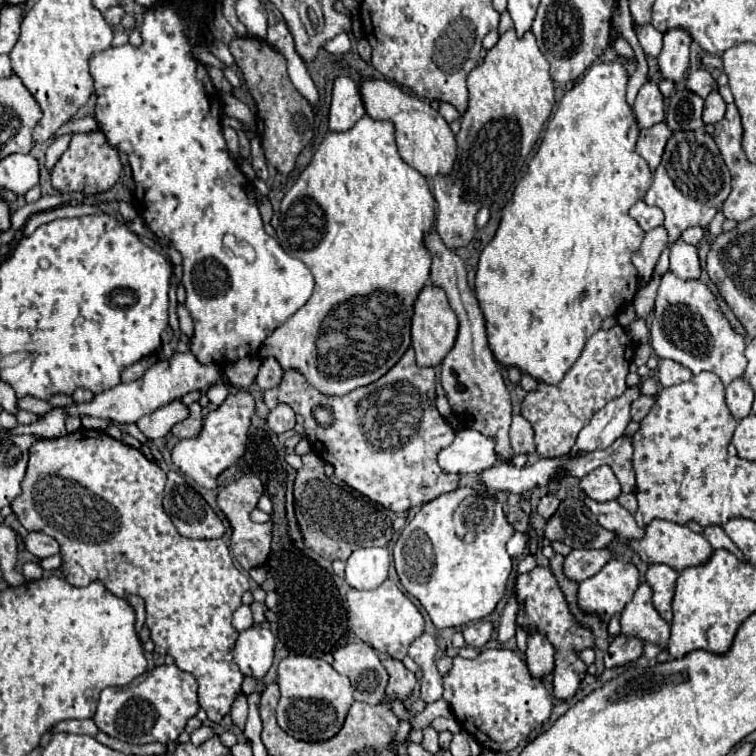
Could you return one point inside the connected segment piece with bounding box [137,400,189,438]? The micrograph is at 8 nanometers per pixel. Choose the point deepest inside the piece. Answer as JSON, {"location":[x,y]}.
{"location":[156,425]}

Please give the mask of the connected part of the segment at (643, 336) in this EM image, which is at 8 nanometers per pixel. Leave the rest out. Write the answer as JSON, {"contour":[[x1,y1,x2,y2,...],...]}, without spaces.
{"contour":[[635,320,633,324,627,326,627,332,629,332,631,340,635,340,635,342,647,342,649,340,649,330,647,330,645,320]]}

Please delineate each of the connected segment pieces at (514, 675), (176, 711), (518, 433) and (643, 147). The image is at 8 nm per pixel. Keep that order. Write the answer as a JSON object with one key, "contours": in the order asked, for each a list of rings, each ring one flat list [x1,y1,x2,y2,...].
{"contours":[[[505,648,481,650,473,660,455,656,453,668,443,676,443,698,449,702,459,726,493,752,517,748,531,730,549,720,553,708,553,696,531,678,523,656]],[[163,664,151,672,145,672,139,680,133,680,127,686,105,688,93,720,101,732,129,744,173,744,185,730,187,720,195,716,197,710,199,702,195,678,189,672,179,670,175,664]],[[513,416,509,438,511,438,513,454,535,454,533,428,523,416]],[[659,122,659,124,639,132,637,152,647,160,651,170,655,170,659,166,661,154,663,154,663,148,665,148,669,136,671,136,671,130,667,128,665,122]]]}

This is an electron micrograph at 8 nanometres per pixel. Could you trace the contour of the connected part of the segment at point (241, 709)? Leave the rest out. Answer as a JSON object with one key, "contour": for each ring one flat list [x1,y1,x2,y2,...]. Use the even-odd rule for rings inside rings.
{"contour":[[241,692,235,696,235,702,231,706,231,718,239,728,245,726,245,720,247,720,247,696,243,696]]}

